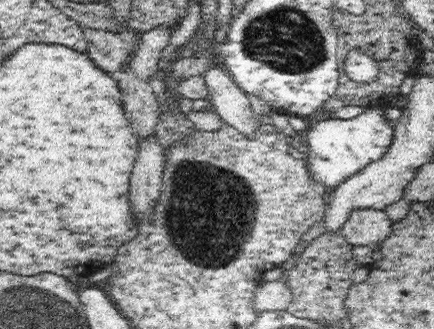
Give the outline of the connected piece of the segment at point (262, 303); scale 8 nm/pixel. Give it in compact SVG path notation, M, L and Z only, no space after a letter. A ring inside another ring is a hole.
M285 278L269 280L259 284L255 290L253 309L259 313L264 310L286 310L291 298L291 289Z

